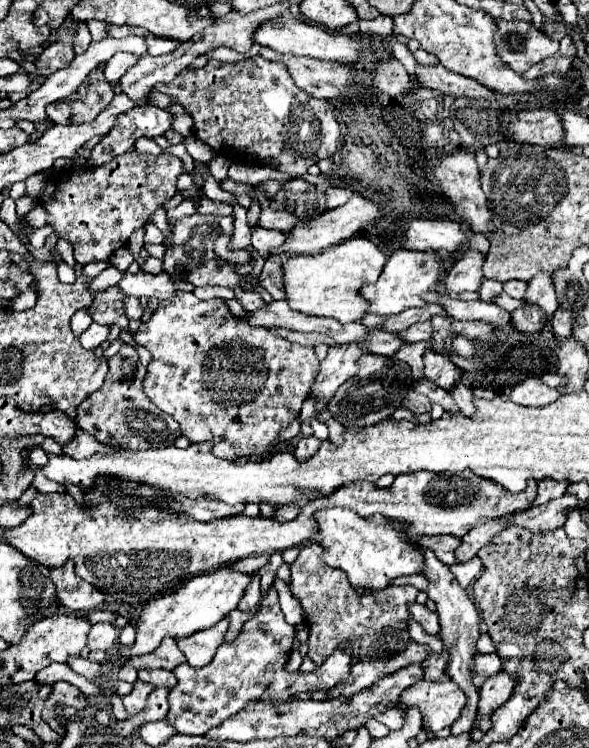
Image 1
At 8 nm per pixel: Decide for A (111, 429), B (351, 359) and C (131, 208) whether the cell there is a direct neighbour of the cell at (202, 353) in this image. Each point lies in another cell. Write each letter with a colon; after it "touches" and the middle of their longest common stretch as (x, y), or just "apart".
A: touches (156, 404)
B: touches (313, 379)
C: apart

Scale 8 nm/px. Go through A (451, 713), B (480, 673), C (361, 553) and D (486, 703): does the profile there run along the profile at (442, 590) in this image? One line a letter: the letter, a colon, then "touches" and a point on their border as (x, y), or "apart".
A: touches (465, 696)
B: touches (471, 671)
C: touches (423, 558)
D: touches (477, 703)

